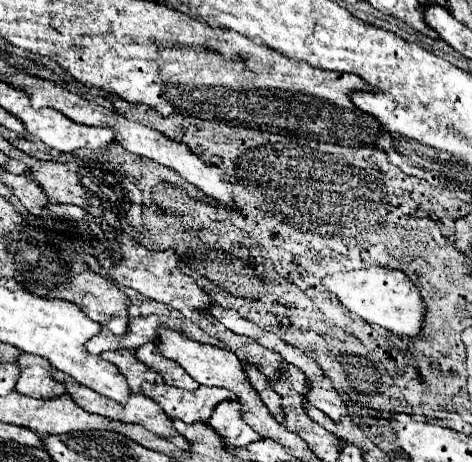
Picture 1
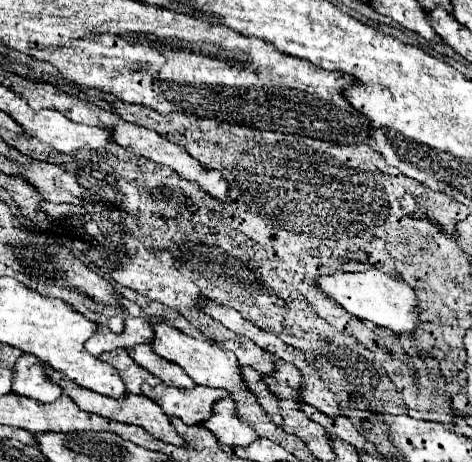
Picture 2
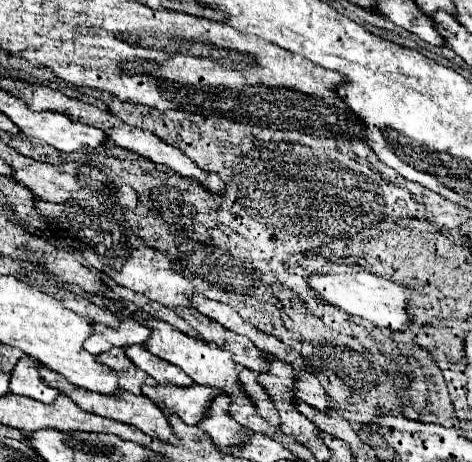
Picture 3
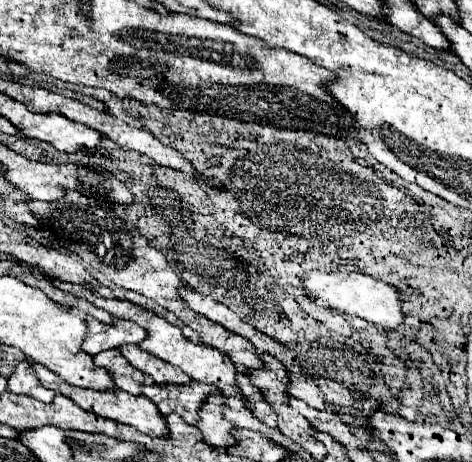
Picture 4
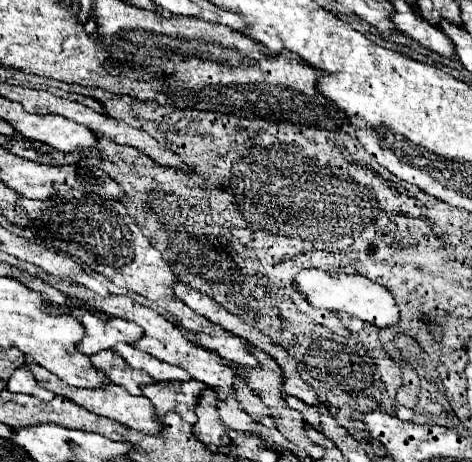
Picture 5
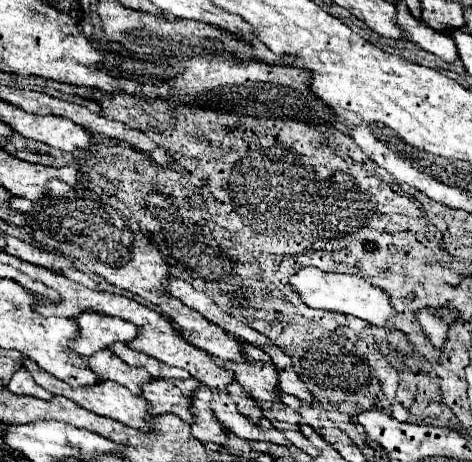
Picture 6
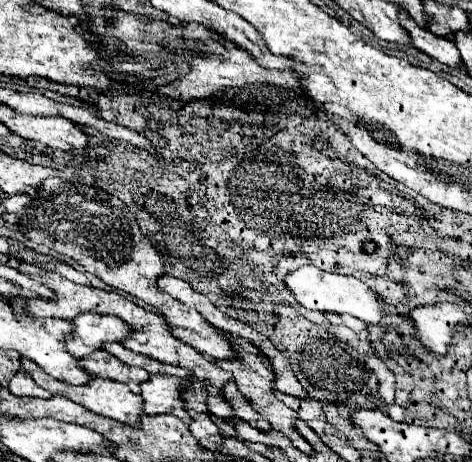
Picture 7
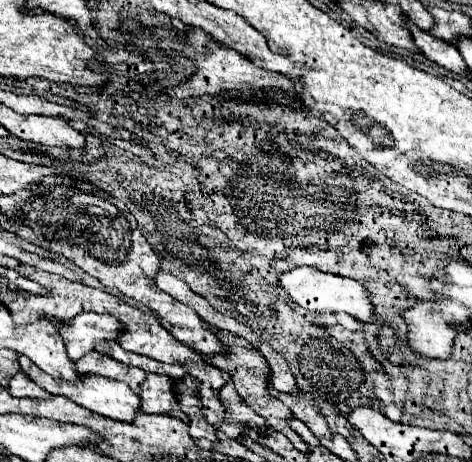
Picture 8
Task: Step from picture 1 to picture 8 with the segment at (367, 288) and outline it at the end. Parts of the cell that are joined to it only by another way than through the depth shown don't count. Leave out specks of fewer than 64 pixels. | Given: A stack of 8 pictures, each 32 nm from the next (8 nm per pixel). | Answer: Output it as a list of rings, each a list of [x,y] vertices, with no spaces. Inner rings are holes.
[[[300,266],[288,272],[282,272],[278,276],[280,288],[292,298],[292,302],[300,308],[306,310],[316,310],[316,312],[346,312],[354,316],[360,322],[372,322],[374,320],[374,306],[370,304],[364,286],[352,278],[342,278],[334,274],[324,274],[316,268],[310,266]]]

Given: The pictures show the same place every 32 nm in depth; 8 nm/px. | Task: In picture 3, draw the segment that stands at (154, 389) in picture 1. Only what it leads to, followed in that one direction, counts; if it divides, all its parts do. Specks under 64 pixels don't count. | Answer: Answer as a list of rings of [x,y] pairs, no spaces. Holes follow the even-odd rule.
[[[144,384],[142,394],[148,396],[166,416],[178,414],[186,424],[198,424],[200,416],[204,416],[204,408],[208,408],[208,400],[220,394],[220,390],[200,384],[192,384],[188,388]]]

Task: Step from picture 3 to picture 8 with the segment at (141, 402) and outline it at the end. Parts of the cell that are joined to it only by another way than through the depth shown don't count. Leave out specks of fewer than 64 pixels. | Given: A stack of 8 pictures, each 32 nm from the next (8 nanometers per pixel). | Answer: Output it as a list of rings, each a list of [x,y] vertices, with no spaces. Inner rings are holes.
[[[18,356],[18,364],[20,364],[20,370],[30,376],[40,388],[44,388],[46,392],[50,394],[56,394],[56,396],[64,396],[64,398],[70,398],[72,402],[100,414],[100,416],[108,416],[108,418],[114,418],[114,420],[122,420],[122,422],[132,422],[136,412],[140,412],[140,396],[134,394],[128,384],[124,382],[118,382],[118,380],[110,380],[110,378],[104,378],[104,376],[96,376],[96,374],[84,374],[82,378],[78,380],[60,380],[60,378],[52,378],[48,376],[46,372],[40,372],[40,368],[36,368],[36,364],[32,364],[26,356]]]

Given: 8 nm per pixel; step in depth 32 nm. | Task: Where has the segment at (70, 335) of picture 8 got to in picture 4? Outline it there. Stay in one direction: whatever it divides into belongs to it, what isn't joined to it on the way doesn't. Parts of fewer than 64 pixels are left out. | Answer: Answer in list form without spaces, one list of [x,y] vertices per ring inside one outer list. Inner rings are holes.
[[[86,316],[88,324],[88,336],[82,342],[82,350],[88,352],[90,356],[116,348],[120,344],[138,344],[144,340],[146,332],[132,320],[122,320],[116,318],[112,324],[104,324],[92,316]]]

